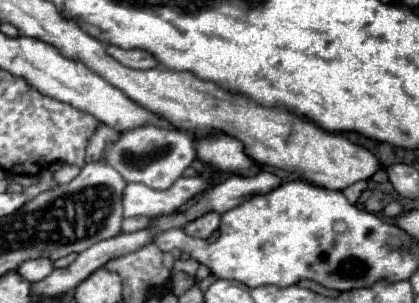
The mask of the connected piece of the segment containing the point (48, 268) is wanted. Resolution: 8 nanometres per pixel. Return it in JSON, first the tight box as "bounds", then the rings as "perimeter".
{"bounds":[19,260,55,282],"perimeter":[[[27,260],[25,264],[19,266],[19,274],[29,280],[29,282],[37,282],[43,280],[45,276],[49,276],[49,272],[53,272],[55,266],[51,260]]]}

